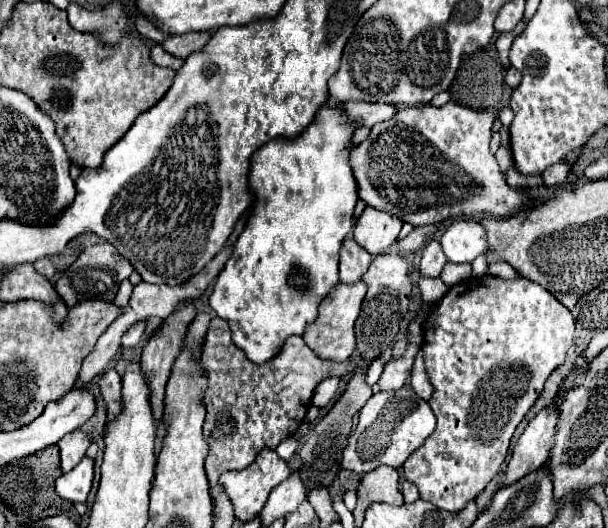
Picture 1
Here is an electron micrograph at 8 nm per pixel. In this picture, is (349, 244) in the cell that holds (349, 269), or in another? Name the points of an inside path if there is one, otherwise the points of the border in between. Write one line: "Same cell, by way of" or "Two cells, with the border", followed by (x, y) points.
Same cell, by way of (355, 256)

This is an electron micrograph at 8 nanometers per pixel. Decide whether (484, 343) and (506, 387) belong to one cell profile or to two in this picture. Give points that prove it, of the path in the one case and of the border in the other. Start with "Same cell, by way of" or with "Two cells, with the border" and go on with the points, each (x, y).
Same cell, by way of (496, 366)

